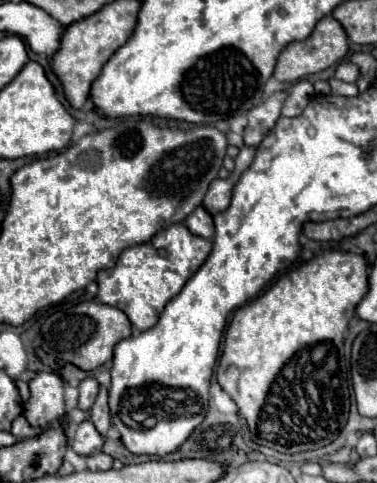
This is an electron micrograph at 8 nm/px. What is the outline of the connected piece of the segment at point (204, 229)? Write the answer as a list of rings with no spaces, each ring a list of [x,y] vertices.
[[[198,206],[198,208],[186,218],[186,226],[188,226],[190,232],[196,234],[196,236],[202,236],[202,238],[208,238],[208,240],[214,238],[214,222],[212,222],[212,216],[206,212],[204,206]]]

